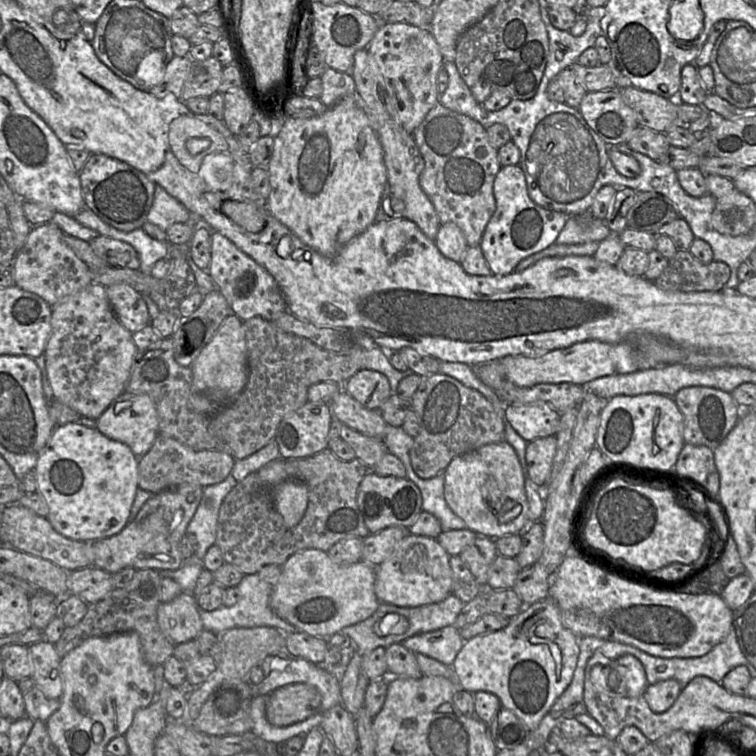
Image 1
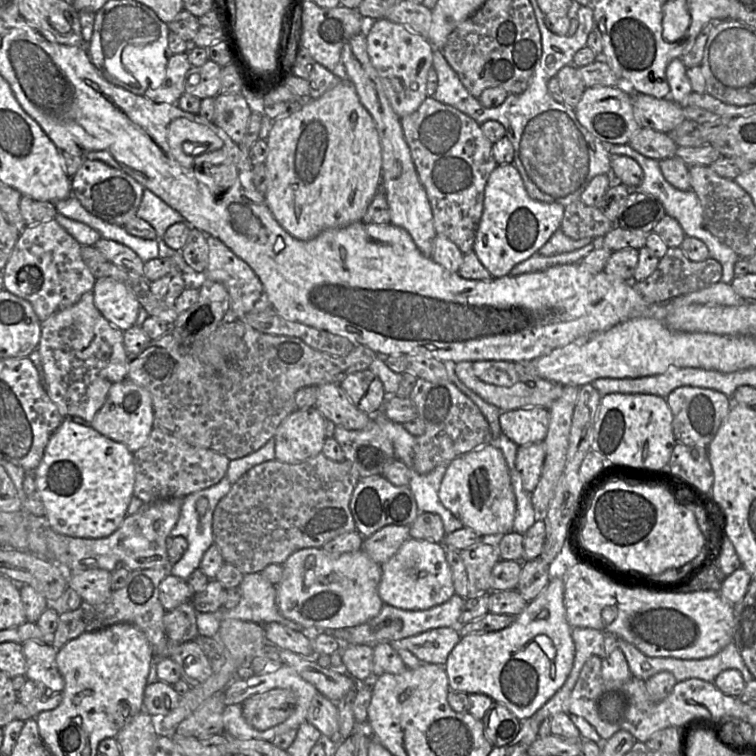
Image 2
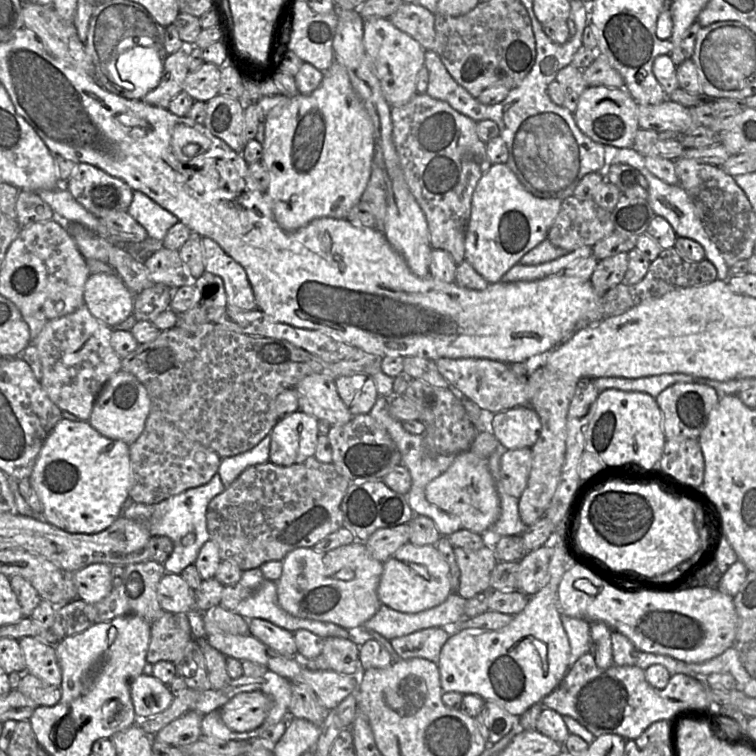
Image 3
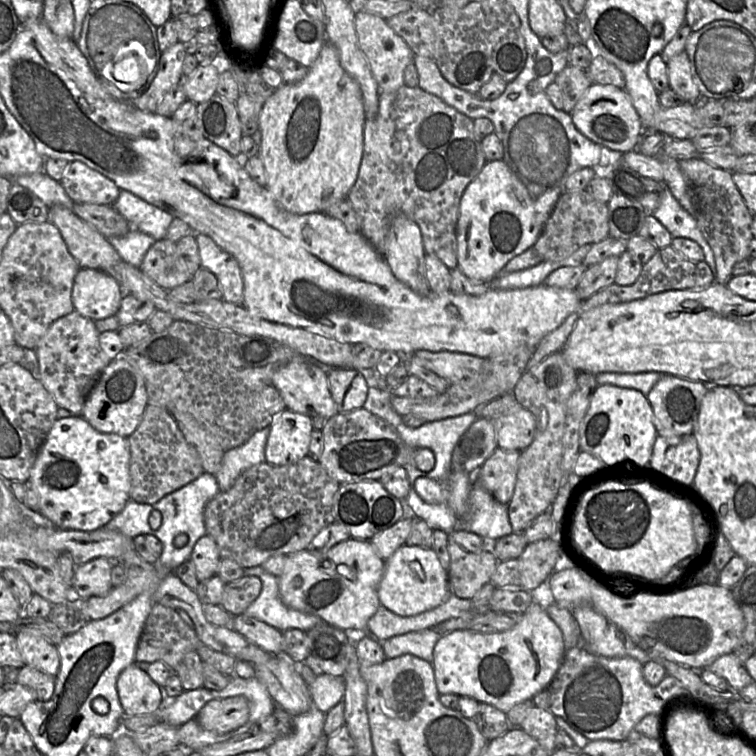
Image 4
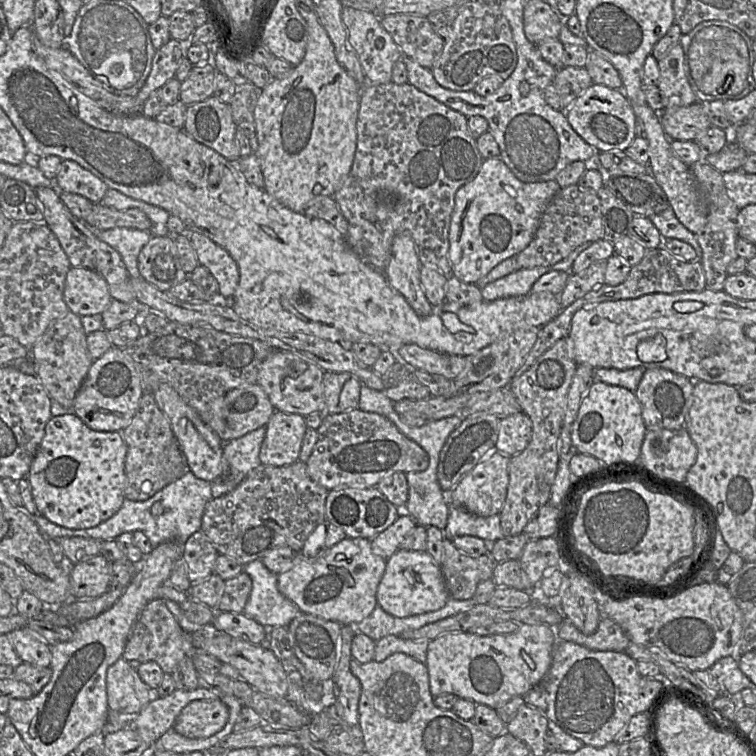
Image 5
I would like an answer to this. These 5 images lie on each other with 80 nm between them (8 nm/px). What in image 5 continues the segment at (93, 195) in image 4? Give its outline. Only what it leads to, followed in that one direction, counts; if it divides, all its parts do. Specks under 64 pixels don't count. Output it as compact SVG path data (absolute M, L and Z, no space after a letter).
M62 160L54 185L59 192L77 194L99 203L109 187L90 171L72 160Z

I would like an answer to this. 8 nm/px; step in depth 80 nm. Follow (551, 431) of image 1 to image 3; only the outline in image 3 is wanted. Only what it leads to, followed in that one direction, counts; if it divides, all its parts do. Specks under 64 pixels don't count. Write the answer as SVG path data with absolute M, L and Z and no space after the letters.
M515 407L492 418L492 433L506 450L531 448L539 437L541 422L531 407Z

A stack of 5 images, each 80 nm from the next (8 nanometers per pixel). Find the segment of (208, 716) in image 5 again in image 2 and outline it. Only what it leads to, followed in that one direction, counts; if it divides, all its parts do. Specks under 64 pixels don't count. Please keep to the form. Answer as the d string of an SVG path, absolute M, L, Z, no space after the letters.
M271 689L254 694L241 704L245 721L255 729L267 730L286 721L295 711L297 695L290 689Z

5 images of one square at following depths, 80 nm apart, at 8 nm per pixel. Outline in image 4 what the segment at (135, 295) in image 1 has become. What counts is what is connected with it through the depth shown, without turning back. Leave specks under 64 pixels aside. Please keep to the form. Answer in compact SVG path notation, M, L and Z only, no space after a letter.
M80 268L72 288L74 309L94 321L115 316L123 298L122 287L110 274Z

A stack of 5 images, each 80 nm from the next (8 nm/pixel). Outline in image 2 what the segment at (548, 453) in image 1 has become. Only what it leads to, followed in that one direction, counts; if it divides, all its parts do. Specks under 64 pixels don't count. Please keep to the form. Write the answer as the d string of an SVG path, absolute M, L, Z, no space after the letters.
M543 442L518 447L515 466L521 475L522 487L526 492L531 493L537 486L544 460Z

